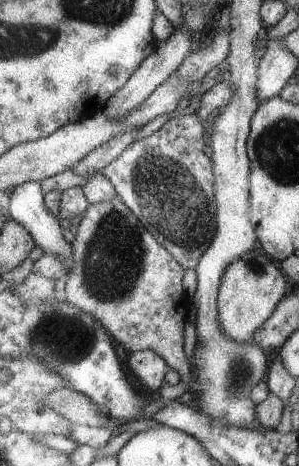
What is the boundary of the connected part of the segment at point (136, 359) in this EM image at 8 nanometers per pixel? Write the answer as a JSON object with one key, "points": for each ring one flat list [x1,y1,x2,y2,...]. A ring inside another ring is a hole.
{"points":[[132,352,127,359,129,373,150,392,160,391,170,369,168,362,156,352]]}

